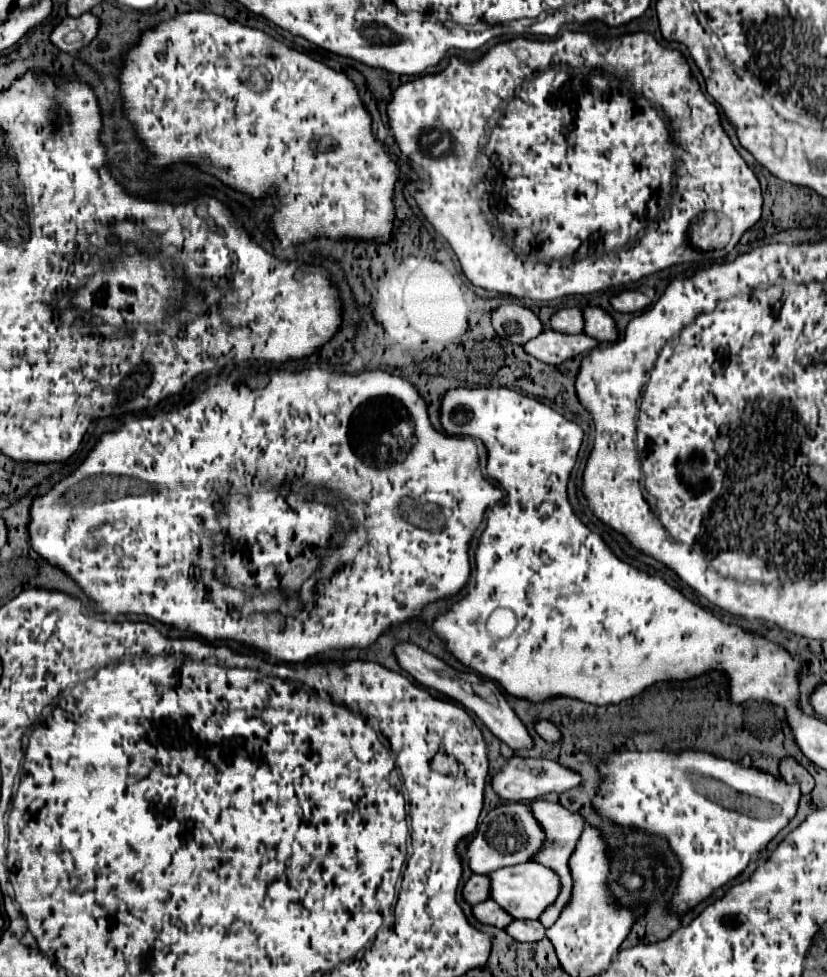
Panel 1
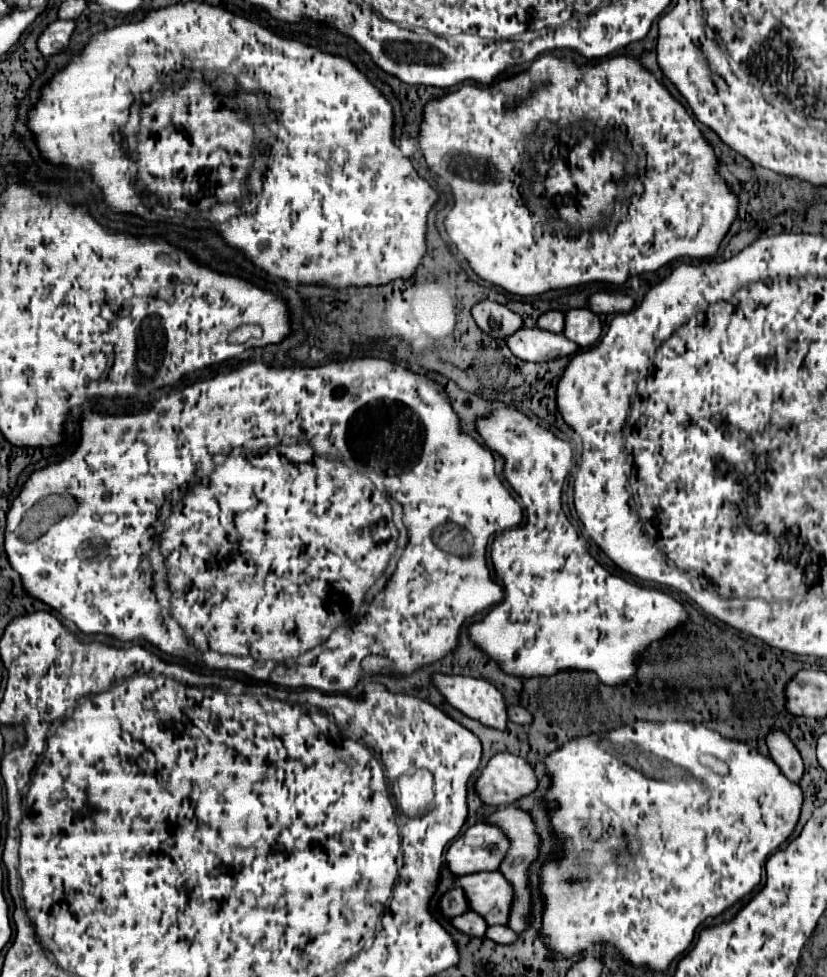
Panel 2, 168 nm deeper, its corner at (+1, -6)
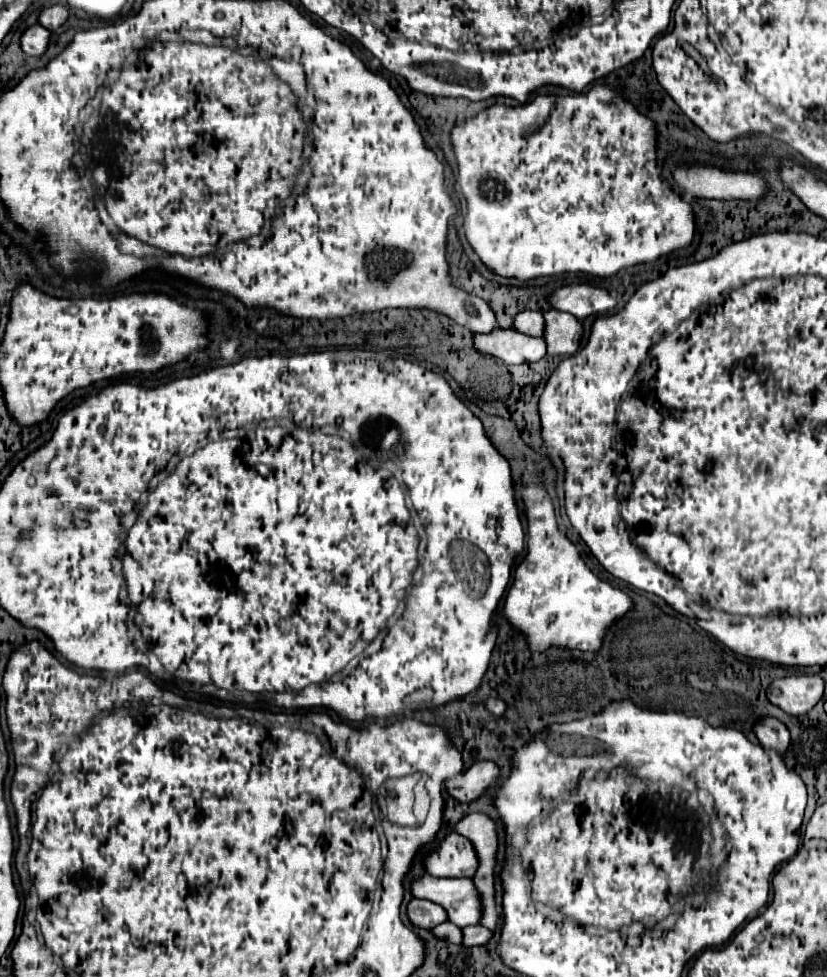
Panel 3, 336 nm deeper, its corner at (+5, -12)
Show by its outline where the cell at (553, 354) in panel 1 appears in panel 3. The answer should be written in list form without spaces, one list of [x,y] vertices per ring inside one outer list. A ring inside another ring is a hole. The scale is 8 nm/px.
[[[497,329],[475,335],[475,349],[499,357],[507,365],[535,363],[547,355],[547,343],[541,337],[529,337],[515,329]]]

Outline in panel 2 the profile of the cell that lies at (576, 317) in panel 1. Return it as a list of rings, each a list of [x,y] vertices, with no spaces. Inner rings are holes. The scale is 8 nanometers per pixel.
[[[547,311],[537,319],[539,329],[547,329],[551,333],[563,333],[563,313],[561,311]]]

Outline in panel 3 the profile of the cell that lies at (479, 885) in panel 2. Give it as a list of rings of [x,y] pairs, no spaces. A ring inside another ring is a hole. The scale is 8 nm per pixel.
[[[427,875],[413,881],[413,895],[447,909],[449,921],[457,923],[457,927],[481,923],[483,899],[473,879],[437,879]]]

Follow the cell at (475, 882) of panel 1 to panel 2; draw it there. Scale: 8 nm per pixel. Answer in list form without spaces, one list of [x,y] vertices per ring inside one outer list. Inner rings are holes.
[[[453,887],[447,893],[443,893],[441,899],[439,899],[439,909],[449,919],[463,915],[467,911],[467,899],[465,899],[463,891],[459,887]]]

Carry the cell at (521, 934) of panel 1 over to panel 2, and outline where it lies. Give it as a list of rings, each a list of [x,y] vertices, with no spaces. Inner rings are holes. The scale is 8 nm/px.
[[[493,925],[493,927],[487,927],[487,933],[485,933],[487,939],[495,941],[495,943],[513,943],[517,939],[517,933],[513,933],[507,925]]]

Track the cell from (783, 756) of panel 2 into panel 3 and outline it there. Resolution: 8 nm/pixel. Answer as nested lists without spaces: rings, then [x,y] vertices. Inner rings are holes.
[[[771,717],[763,719],[761,723],[755,725],[755,735],[765,751],[773,749],[781,757],[785,757],[785,753],[789,749],[789,731],[781,721],[771,719]]]

